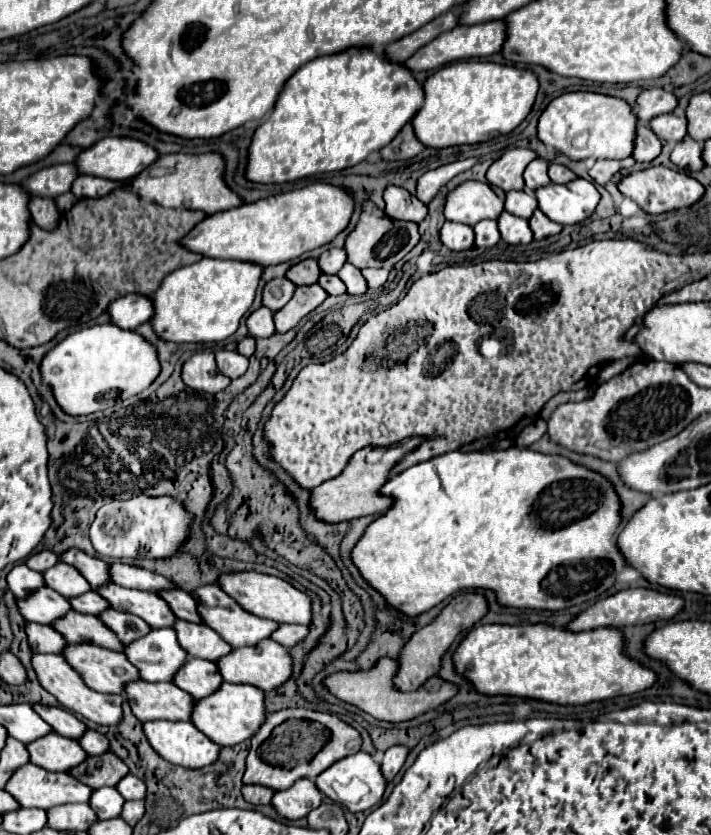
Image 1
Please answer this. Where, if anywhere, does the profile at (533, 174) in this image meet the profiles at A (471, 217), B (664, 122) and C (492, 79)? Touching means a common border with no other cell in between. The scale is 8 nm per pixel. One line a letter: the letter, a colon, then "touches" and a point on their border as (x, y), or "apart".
A: apart
B: apart
C: apart

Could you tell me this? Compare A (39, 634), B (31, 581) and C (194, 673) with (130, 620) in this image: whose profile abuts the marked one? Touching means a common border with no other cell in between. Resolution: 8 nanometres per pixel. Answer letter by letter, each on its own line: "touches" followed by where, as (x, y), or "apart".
A: apart
B: apart
C: apart

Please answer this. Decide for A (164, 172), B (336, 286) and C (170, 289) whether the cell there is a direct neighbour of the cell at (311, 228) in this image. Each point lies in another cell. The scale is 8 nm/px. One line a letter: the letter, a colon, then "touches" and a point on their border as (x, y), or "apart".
A: touches (225, 209)
B: apart
C: touches (235, 259)

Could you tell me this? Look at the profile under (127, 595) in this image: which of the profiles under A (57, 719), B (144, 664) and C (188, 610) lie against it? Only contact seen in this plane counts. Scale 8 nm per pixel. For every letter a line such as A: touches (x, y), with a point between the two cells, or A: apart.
A: apart
B: touches (163, 627)
C: touches (168, 604)

